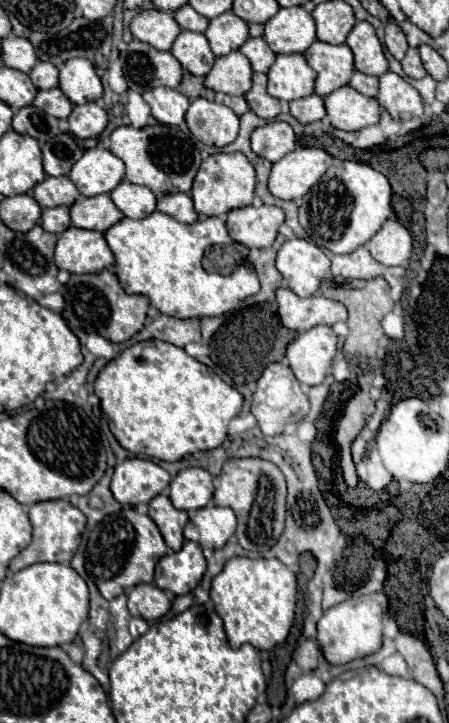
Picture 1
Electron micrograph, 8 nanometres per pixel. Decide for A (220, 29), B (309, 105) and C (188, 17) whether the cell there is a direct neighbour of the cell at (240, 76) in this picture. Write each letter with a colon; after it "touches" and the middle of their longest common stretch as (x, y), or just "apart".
A: touches (227, 53)
B: apart
C: apart

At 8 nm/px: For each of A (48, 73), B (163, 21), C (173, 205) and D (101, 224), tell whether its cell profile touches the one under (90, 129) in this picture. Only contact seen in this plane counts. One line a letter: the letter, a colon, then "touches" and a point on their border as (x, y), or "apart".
A: apart
B: apart
C: apart
D: apart

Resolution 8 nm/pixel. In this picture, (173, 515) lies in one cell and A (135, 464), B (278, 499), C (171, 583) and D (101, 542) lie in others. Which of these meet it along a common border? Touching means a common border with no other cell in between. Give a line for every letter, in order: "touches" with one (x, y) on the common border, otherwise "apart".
A: touches (157, 495)
B: apart
C: touches (179, 549)
D: touches (159, 530)

